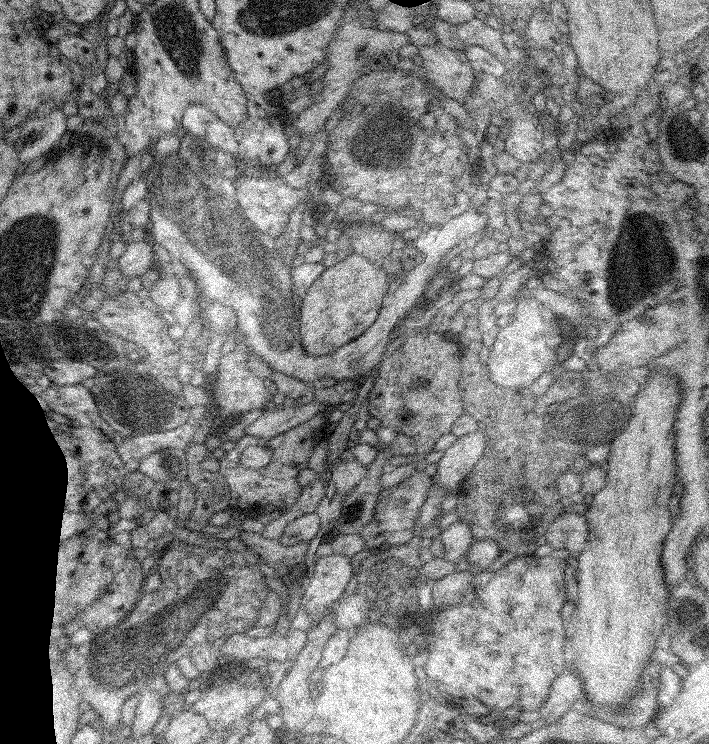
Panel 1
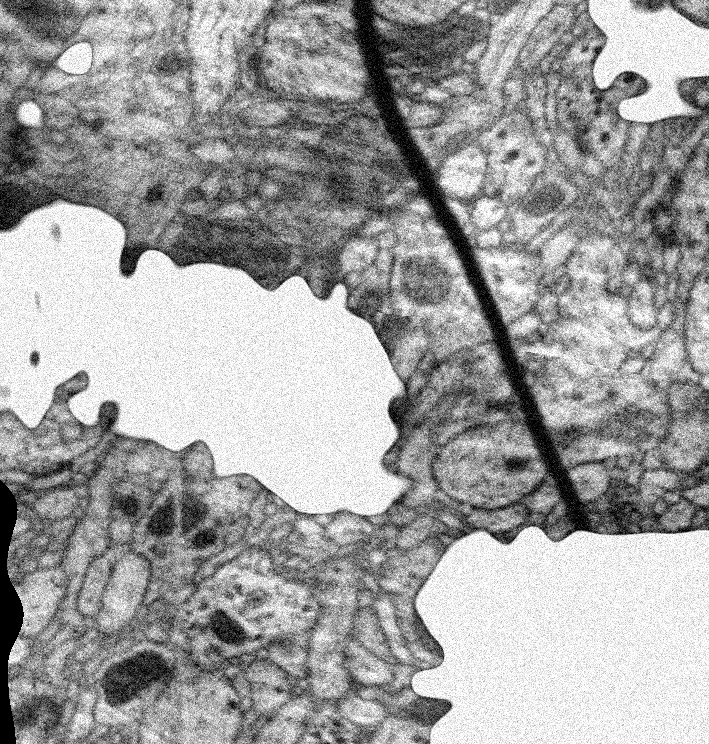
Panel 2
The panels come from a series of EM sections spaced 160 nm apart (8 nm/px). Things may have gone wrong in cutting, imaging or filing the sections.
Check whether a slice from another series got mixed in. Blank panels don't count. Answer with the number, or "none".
none

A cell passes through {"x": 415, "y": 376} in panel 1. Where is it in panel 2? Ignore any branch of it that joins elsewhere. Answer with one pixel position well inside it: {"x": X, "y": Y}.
{"x": 438, "y": 284}

